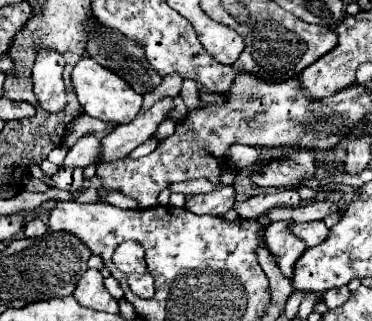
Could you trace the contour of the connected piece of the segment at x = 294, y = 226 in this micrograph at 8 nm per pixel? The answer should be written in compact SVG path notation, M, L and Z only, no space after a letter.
M320 220L320 222L308 222L308 224L298 224L298 222L292 222L290 224L290 230L306 242L306 246L318 246L326 236L328 236L328 228L326 224Z

